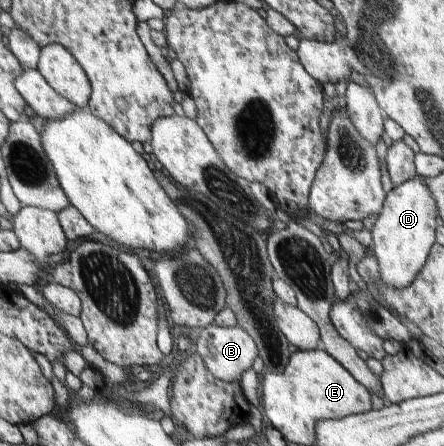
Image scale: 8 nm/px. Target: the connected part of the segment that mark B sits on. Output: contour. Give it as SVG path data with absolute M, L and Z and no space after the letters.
M214 323L208 328L202 328L196 345L198 355L205 357L210 362L210 369L215 371L214 375L225 382L238 381L242 378L242 373L252 367L254 359L259 356L257 342L245 329L236 325L234 327L220 327Z

